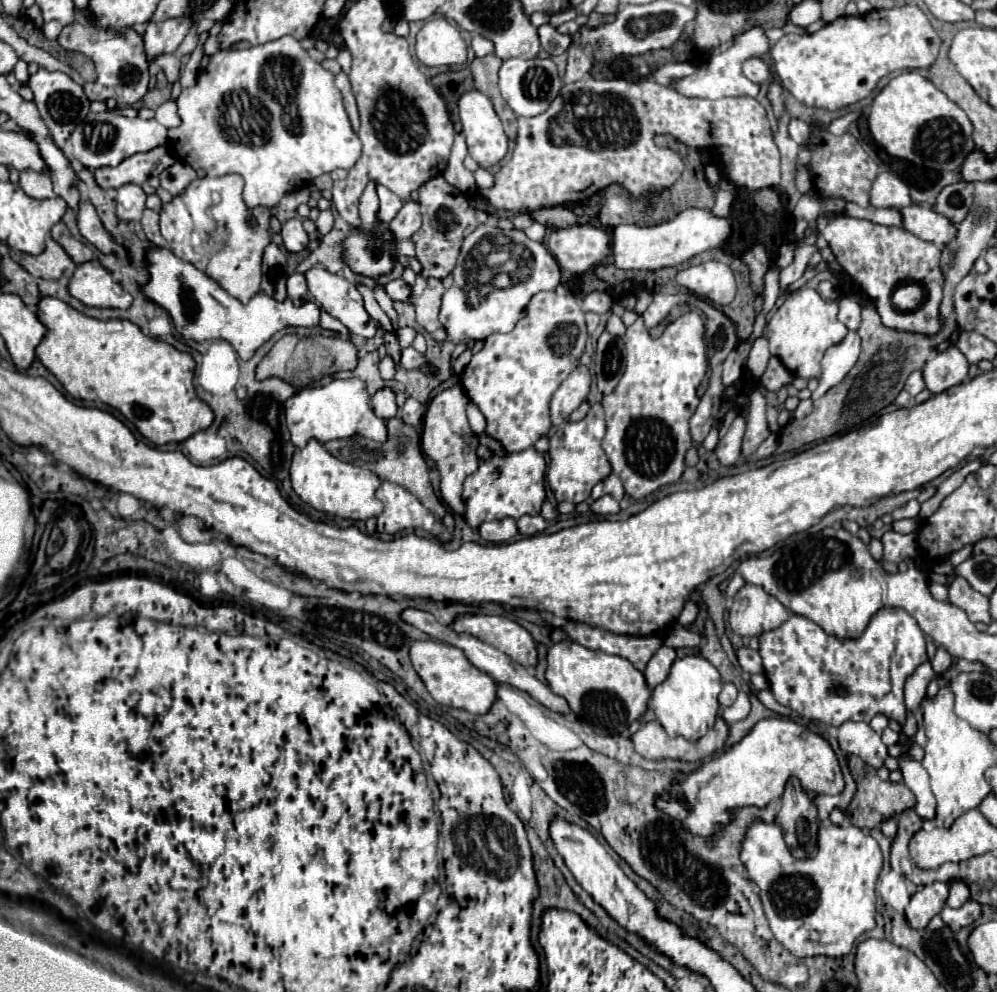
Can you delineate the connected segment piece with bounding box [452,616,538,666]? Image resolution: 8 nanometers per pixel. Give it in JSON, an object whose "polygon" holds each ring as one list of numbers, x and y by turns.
{"polygon":[[460,616,454,620,452,630,466,632,490,646,496,646,522,666,536,666,538,663,537,644,530,632,518,622,504,616]]}

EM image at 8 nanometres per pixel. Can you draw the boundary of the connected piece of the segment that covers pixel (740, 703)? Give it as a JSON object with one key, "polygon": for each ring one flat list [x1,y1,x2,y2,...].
{"polygon":[[740,692,738,698,736,698,736,702,722,712,722,718,724,718,728,724,734,724,734,722,746,718,748,712,750,712,750,698,748,698,746,692]]}

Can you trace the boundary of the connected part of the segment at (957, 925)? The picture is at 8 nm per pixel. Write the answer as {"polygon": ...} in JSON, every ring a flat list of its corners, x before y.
{"polygon":[[968,900,964,906,960,908,950,908,944,906,940,912,940,918,944,920,946,926,950,926,954,932,958,932,964,926,974,924,980,918,980,904,974,900]]}

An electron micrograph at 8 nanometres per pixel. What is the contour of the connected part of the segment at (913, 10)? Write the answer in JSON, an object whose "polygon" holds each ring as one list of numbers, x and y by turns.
{"polygon":[[906,4,890,10,872,10,870,14,864,16,842,16,808,36,784,34,776,42,776,46,770,48,770,58,776,64,776,74,780,82,800,104,826,110,840,110,870,96,876,84,894,70,896,72,913,70,909,72,914,74,917,72,914,68,930,68,938,56,938,48,940,48,940,38,932,28,928,16,918,6]]}

